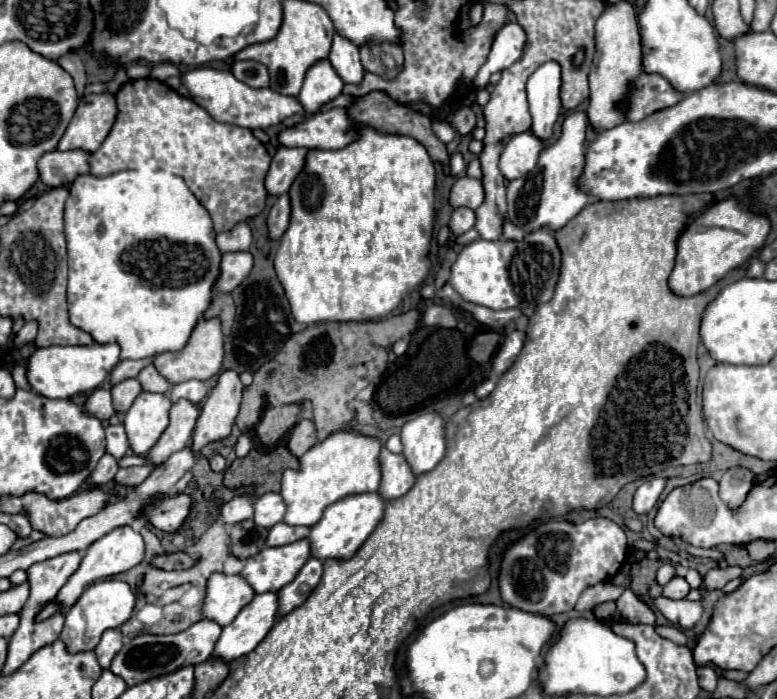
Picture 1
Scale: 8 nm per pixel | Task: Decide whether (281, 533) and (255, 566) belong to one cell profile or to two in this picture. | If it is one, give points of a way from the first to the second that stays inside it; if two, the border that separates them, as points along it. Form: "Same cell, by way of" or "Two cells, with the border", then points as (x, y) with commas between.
Two cells, with the border (265, 546), (279, 547), (282, 545), (289, 545), (290, 543), (295, 543), (300, 539), (308, 538)

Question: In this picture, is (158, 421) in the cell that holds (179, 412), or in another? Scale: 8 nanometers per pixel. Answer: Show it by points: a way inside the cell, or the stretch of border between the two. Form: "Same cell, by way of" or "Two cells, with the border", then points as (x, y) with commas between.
Two cells, with the border (147, 456), (169, 425), (168, 413), (173, 402)

